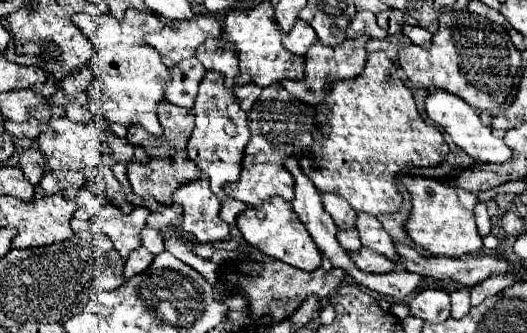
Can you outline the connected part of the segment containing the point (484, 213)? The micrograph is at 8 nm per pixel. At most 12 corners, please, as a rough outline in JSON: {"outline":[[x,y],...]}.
{"outline":[[484,202],[476,204],[474,220],[480,236],[488,236],[492,224]]}

